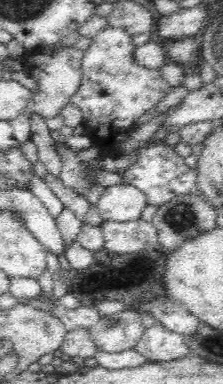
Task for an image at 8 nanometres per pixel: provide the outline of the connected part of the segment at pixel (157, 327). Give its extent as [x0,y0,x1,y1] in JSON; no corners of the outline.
[134,323,191,362]

